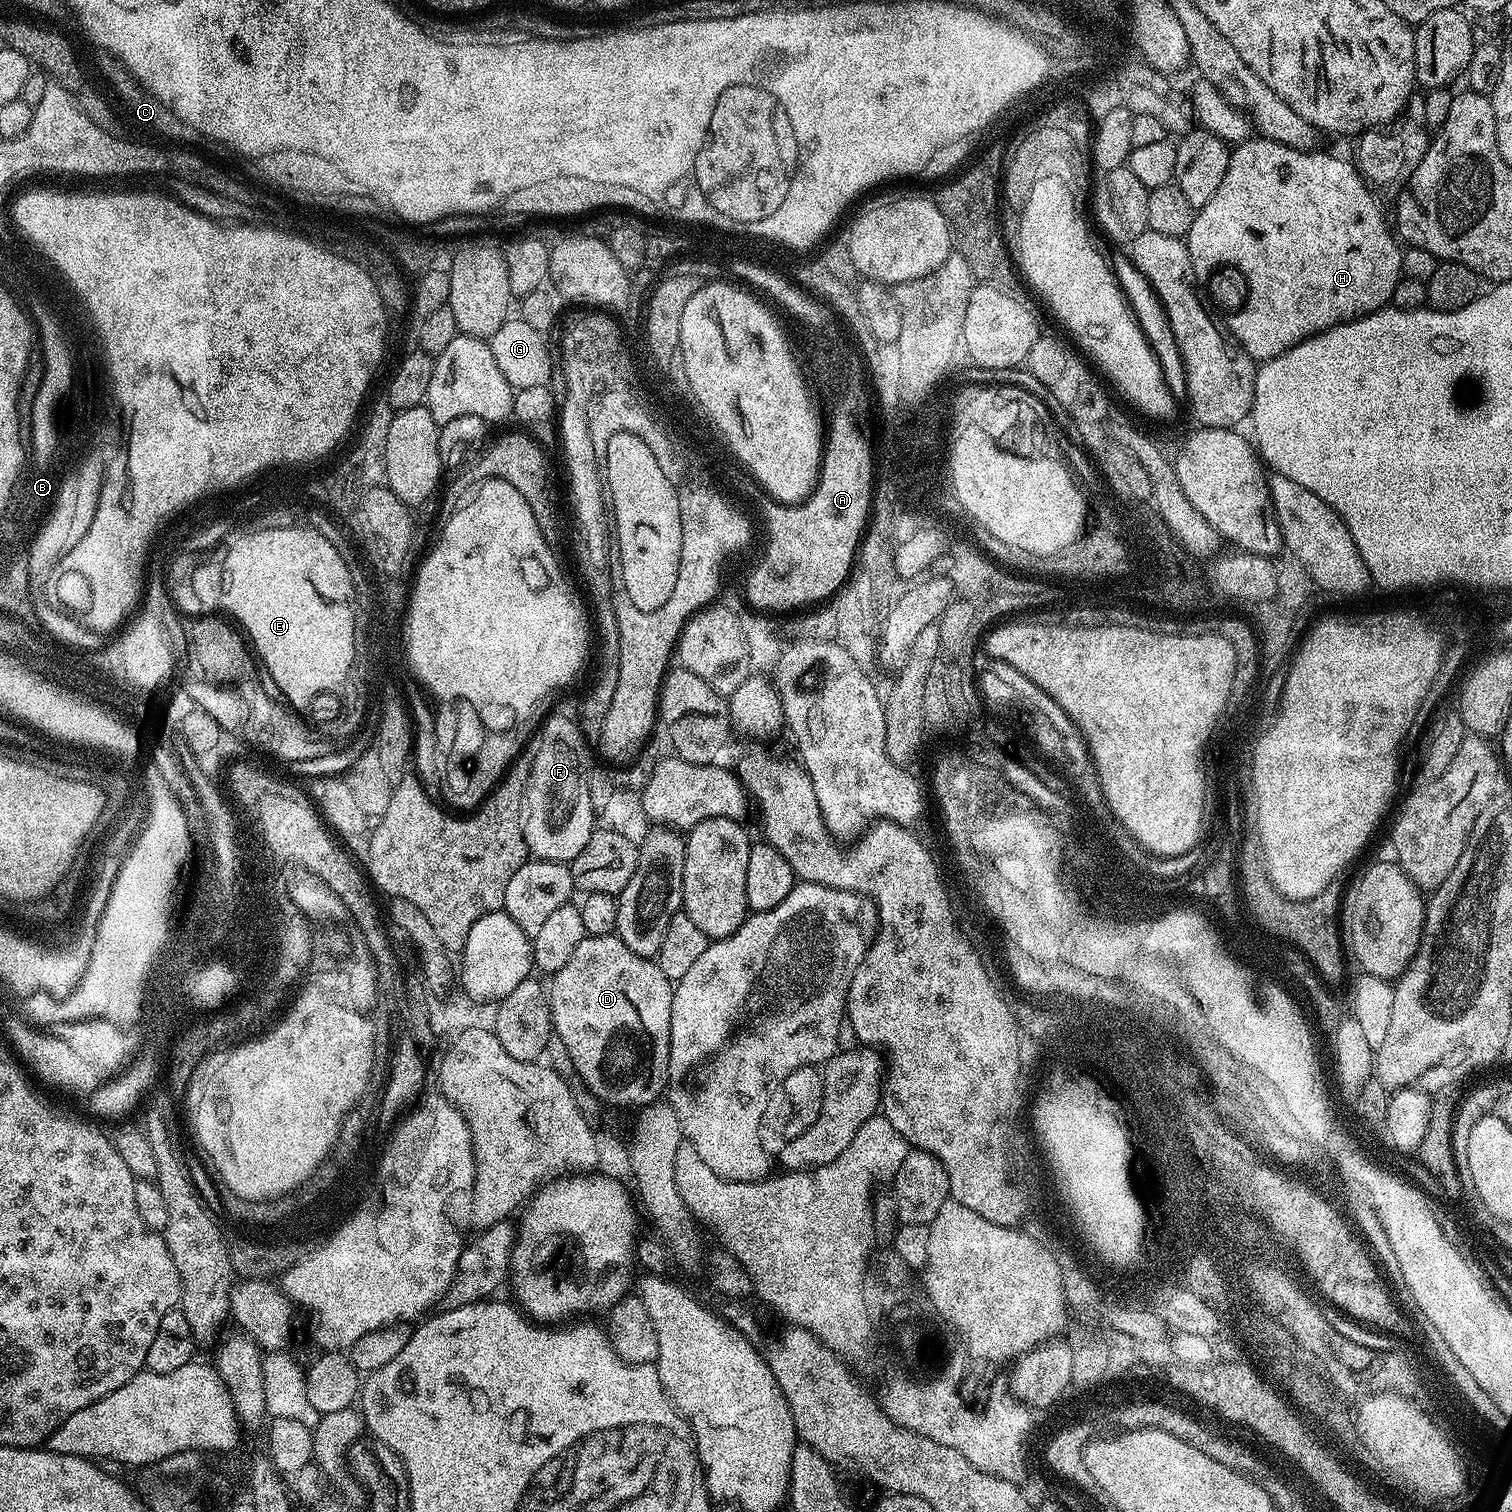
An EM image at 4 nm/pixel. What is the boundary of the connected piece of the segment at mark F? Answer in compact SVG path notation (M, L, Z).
M549 711L544 717L538 736L540 745L534 748L525 794L524 841L535 859L571 862L586 850L586 842L590 842L597 827L598 812L592 806L588 780L592 772L592 756L588 753L590 741L582 734L579 719L573 713L571 716L568 712L556 711Z

